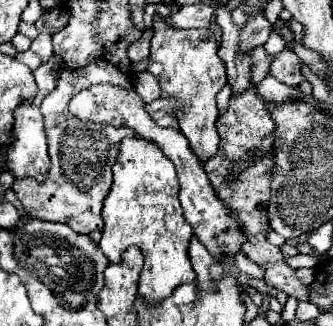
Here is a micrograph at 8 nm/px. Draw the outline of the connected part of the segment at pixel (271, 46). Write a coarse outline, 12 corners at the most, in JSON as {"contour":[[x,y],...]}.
{"contour":[[279,19],[264,45],[266,51],[276,55],[286,45],[279,35],[283,25],[291,25],[291,21]]}

